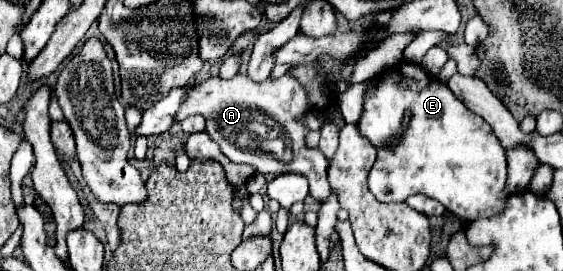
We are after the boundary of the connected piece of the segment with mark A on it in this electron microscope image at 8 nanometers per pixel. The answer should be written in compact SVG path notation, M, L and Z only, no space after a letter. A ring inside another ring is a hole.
M238 73L234 75L232 79L224 81L220 77L210 77L210 79L204 79L202 83L198 83L198 89L194 89L194 93L190 93L190 97L186 97L186 101L182 101L182 105L178 107L178 113L174 115L174 121L182 121L184 117L188 115L202 115L206 119L206 131L210 135L212 141L216 141L222 149L222 153L234 161L234 163L246 163L246 165L252 165L256 167L258 173L302 173L308 177L310 181L310 195L316 203L322 203L326 201L326 197L330 195L330 185L326 181L326 169L328 169L328 159L324 157L324 153L316 147L316 149L310 149L306 145L306 135L308 135L308 127L302 123L302 119L306 117L308 113L308 97L306 97L306 89L298 83L298 79L294 75L282 75L280 79L266 79L262 83L256 83L252 81L246 73ZM260 117L270 117L274 119L276 123L280 123L282 131L284 131L284 137L286 137L286 147L284 149L270 149L268 145L262 145L260 143L260 137L258 141L254 141L256 137L256 123L262 123Z

